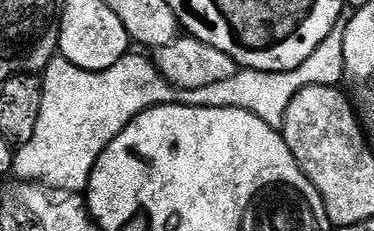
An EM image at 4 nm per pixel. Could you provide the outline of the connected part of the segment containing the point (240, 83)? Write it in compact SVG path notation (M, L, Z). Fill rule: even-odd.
M336 24L322 39L322 43L297 69L285 73L267 73L257 69L241 68L230 79L218 83L218 109L245 109L267 125L279 126L284 120L290 103L296 95L311 85L339 86L344 79L344 25Z

